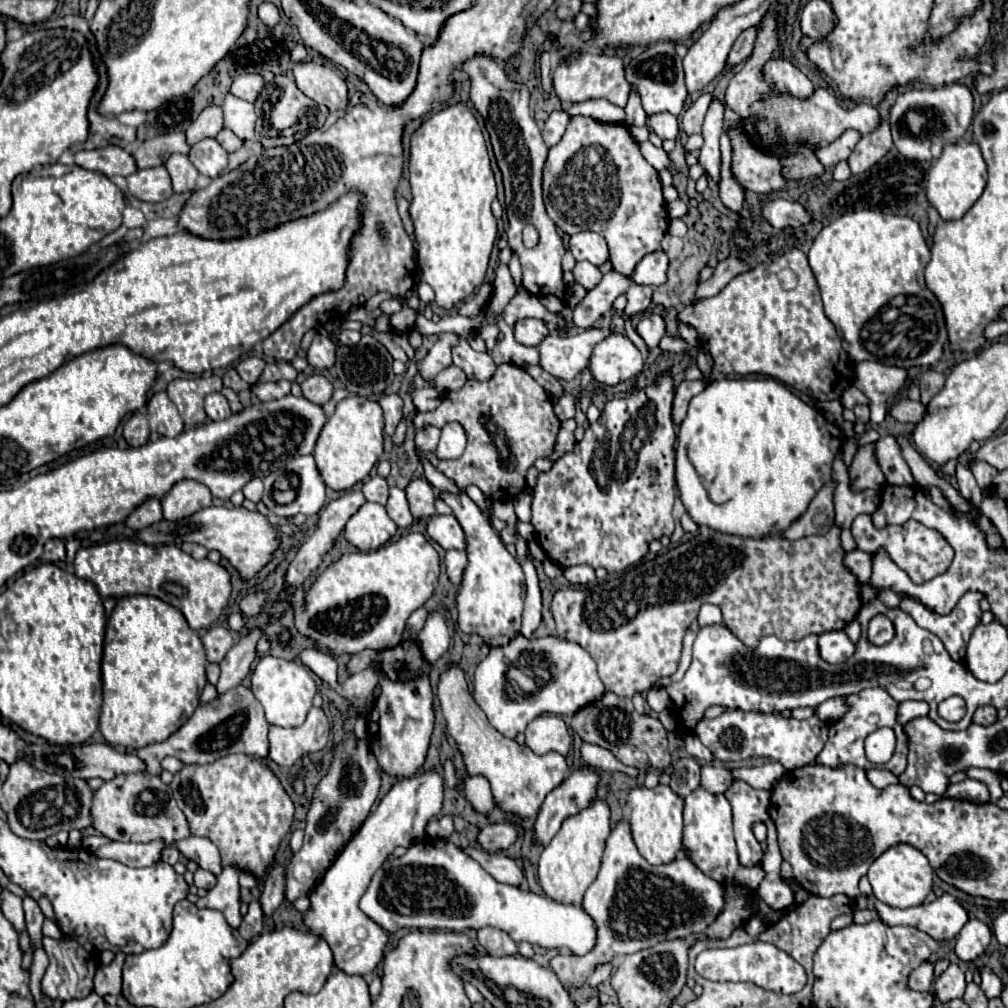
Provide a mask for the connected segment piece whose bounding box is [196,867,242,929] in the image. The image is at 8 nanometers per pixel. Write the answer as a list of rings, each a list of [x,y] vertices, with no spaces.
[[[224,867],[224,871],[218,875],[218,883],[214,889],[208,891],[204,899],[198,899],[196,905],[200,909],[216,909],[224,915],[228,925],[234,929],[240,927],[242,915],[240,915],[240,885],[238,885],[238,869]]]

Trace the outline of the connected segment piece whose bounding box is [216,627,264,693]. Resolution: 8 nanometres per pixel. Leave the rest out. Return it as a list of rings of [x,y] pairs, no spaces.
[[[256,627],[256,629],[250,629],[246,635],[240,637],[240,641],[226,653],[226,657],[222,659],[220,663],[220,669],[222,669],[222,675],[216,683],[218,687],[218,693],[224,693],[236,685],[240,685],[240,681],[248,675],[254,659],[258,657],[256,653],[256,643],[258,639],[262,637],[262,629]]]

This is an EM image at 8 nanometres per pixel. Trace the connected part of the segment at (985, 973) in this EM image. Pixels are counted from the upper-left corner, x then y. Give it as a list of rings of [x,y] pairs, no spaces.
[[[982,967],[982,983],[984,983],[982,989],[984,989],[988,999],[998,997],[1002,993],[1002,981],[990,967]]]

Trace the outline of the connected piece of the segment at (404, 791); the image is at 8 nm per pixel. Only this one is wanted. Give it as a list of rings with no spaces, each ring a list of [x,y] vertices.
[[[436,767],[432,771],[420,771],[412,777],[400,779],[386,797],[378,803],[376,811],[368,815],[364,825],[344,847],[340,857],[332,863],[332,869],[324,873],[322,881],[310,893],[312,907],[304,913],[304,921],[312,933],[324,937],[334,953],[336,967],[348,975],[368,975],[382,959],[388,935],[358,907],[360,897],[368,889],[372,875],[380,869],[386,857],[398,847],[410,847],[426,837],[426,825],[442,811],[444,803],[444,775]]]

